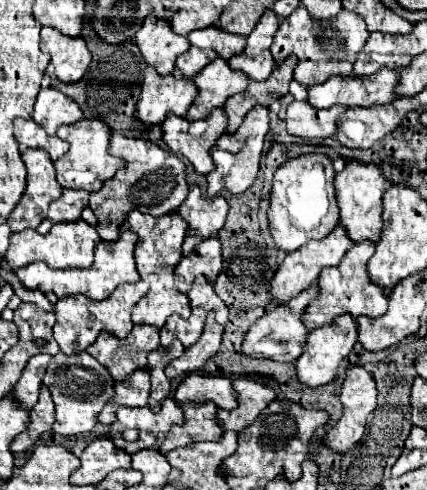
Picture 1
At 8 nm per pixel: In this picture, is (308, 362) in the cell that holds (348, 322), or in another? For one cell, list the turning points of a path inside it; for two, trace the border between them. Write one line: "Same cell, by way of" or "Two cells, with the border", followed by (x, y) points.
Same cell, by way of (330, 345)

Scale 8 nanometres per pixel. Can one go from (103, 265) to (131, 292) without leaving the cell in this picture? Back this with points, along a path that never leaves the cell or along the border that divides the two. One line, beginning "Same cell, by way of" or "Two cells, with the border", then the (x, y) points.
Two cells, with the border (58, 299), (81, 294), (95, 301), (102, 301), (109, 297), (119, 285), (137, 283), (140, 280)

